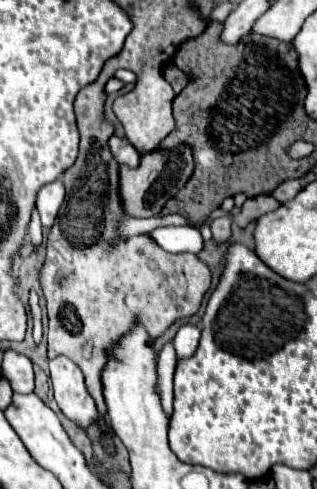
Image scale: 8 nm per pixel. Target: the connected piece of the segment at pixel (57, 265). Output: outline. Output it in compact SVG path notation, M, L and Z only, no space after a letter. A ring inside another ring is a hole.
M119 55L109 59L99 75L99 79L91 85L87 85L75 99L75 115L77 125L81 133L79 143L79 157L71 169L67 169L61 175L61 181L65 189L69 189L67 199L55 219L55 225L51 227L49 239L47 239L47 259L41 269L41 287L47 299L47 313L49 313L49 359L55 359L57 355L67 355L73 359L83 375L87 389L91 391L99 413L105 415L103 407L103 393L99 383L99 369L103 369L103 363L107 363L107 351L111 349L111 343L115 339L121 339L123 331L135 323L135 319L143 319L147 331L151 331L151 337L163 335L163 331L181 317L191 317L197 313L203 295L211 287L211 269L199 261L193 253L167 253L163 251L151 235L141 233L135 237L127 237L123 241L123 255L113 255L115 247L111 245L117 239L117 221L119 217L127 217L121 199L119 199L119 163L113 159L109 151L109 137L115 133L115 127L111 121L105 119L103 105L107 99L105 83L113 77L113 61L119 61ZM65 231L71 231L71 239L65 235Z

